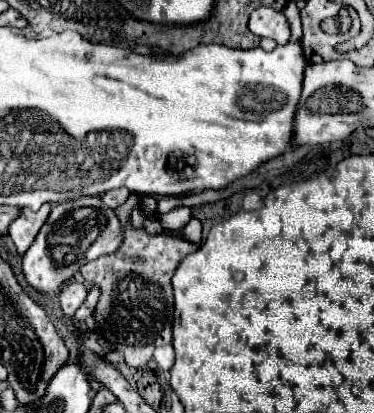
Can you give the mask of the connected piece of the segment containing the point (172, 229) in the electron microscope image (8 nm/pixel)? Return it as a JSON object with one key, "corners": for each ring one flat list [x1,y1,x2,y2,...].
{"corners":[[178,207,174,211,170,211,168,215,162,215,160,217,160,223,162,223,162,229,164,233,178,233,186,227,186,223,192,219,192,209,188,207]]}

